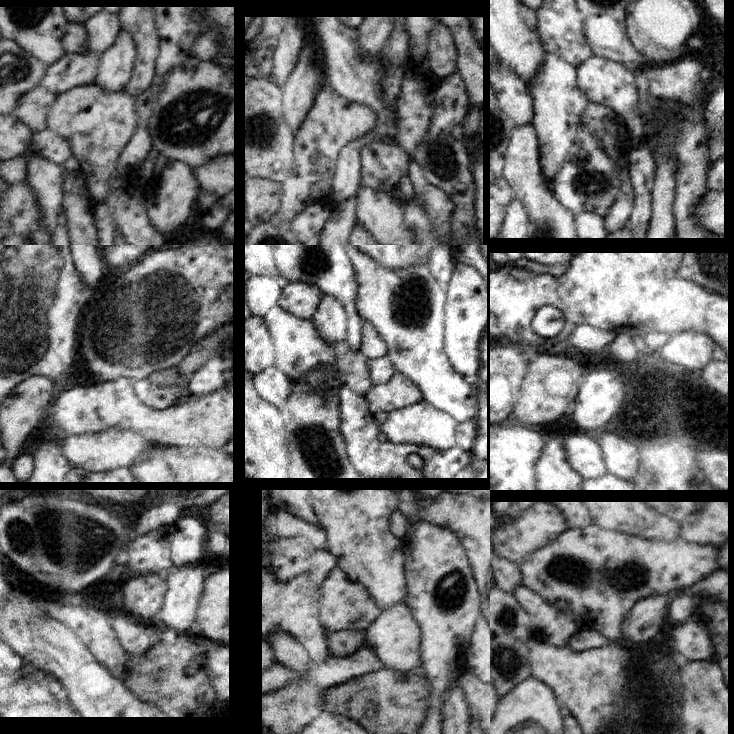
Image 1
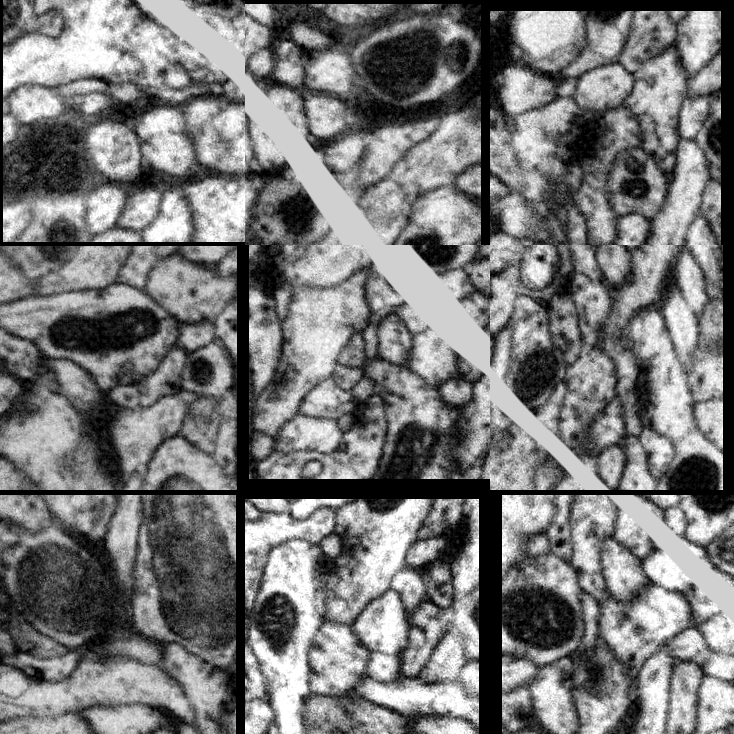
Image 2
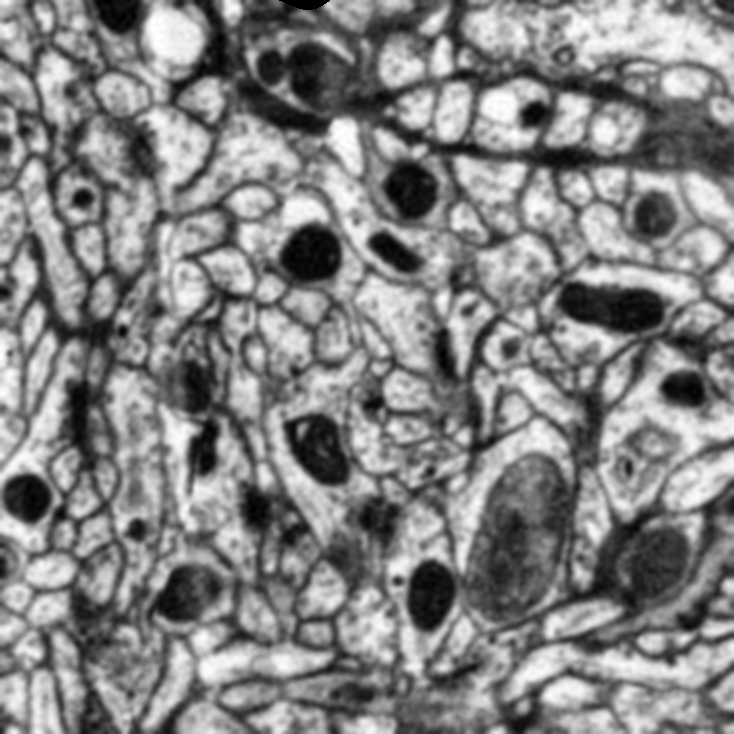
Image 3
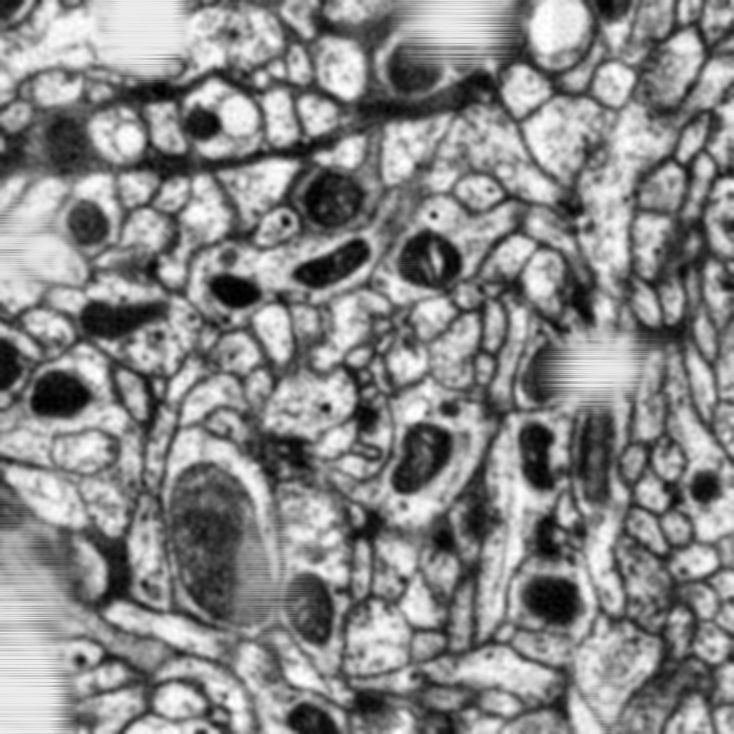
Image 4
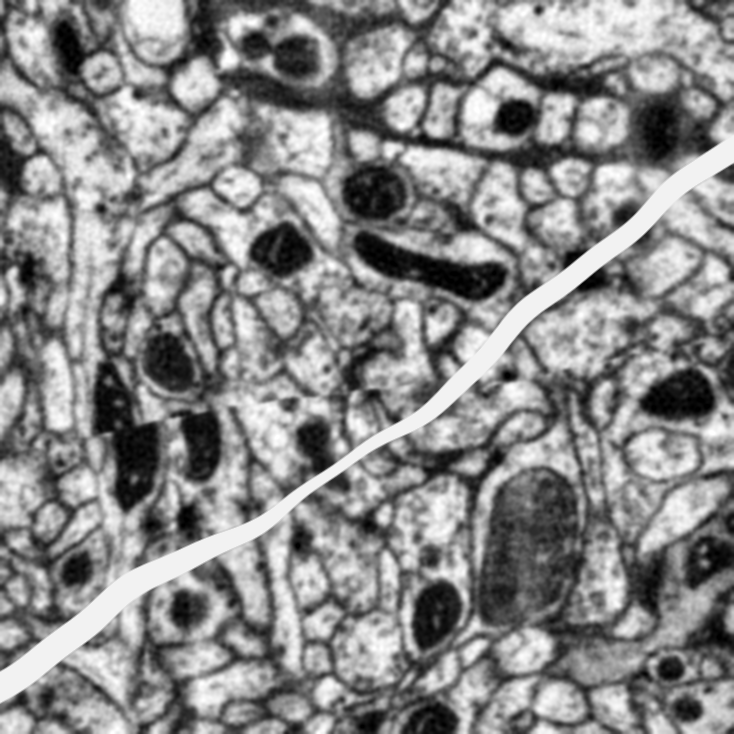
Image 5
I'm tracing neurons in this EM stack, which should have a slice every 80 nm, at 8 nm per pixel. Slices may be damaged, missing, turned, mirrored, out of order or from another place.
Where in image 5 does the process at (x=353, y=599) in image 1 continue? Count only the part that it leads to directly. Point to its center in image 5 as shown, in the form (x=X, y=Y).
(x=320, y=626)

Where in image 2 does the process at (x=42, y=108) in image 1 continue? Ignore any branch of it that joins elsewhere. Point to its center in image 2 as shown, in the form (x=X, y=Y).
(x=703, y=602)

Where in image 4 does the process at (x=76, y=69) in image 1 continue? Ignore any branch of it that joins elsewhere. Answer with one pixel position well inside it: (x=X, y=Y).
(x=691, y=562)

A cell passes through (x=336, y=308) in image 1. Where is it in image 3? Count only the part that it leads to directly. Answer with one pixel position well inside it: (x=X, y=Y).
(x=334, y=345)

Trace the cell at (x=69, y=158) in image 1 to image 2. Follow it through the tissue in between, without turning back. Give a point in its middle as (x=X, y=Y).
(x=687, y=645)

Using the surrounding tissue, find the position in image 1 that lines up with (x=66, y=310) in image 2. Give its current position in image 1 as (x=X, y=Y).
(x=636, y=552)

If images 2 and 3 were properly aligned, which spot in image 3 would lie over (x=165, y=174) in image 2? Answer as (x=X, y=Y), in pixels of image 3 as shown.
(x=561, y=156)

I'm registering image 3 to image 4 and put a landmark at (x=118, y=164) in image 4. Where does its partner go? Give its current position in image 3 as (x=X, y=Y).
(x=618, y=154)

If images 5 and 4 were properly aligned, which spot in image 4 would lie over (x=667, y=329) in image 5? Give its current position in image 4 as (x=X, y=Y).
(x=61, y=321)

